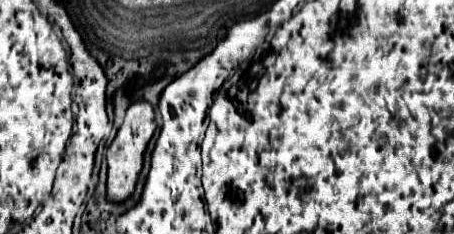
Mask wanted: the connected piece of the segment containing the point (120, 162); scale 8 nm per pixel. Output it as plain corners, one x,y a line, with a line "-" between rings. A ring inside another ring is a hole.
137,100
137,102
133,102
133,104
127,108
125,122
123,122
123,126
119,128
119,132
117,132
115,140
111,142
111,146
107,148
107,164
109,164
107,200
109,200
109,202
121,204
121,202
127,202
127,200
133,196
137,178
139,178
141,168
143,168
143,154
145,154
145,150
147,150
147,144
149,144
149,140
151,140
155,128
157,128
155,110
153,110
153,106
151,106
147,100

